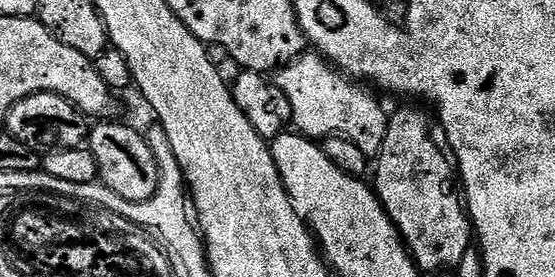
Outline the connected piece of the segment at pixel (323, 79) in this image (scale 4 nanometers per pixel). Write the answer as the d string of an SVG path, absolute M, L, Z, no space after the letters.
M306 52L294 62L288 63L277 71L274 76L275 84L288 96L292 126L297 133L311 140L325 140L332 137L347 138L364 152L368 160L377 159L380 148L384 148L384 132L388 132L388 110L385 110L372 95L365 85L351 80L341 70L330 65L321 54Z

